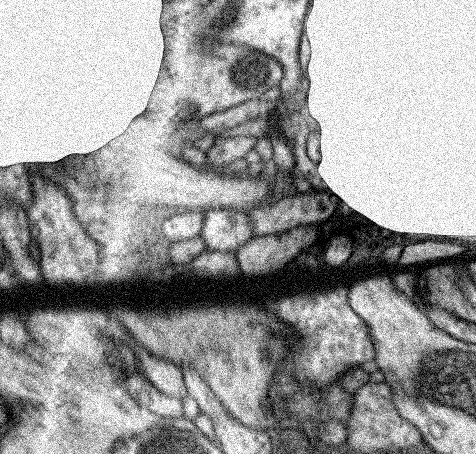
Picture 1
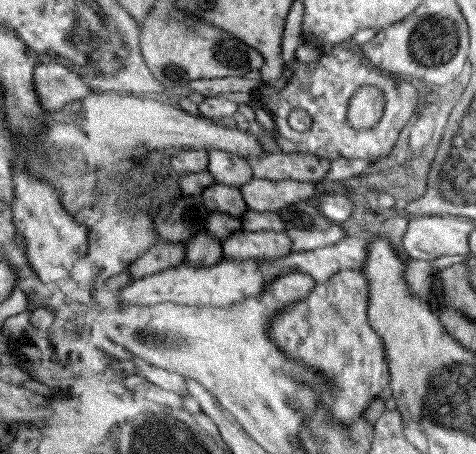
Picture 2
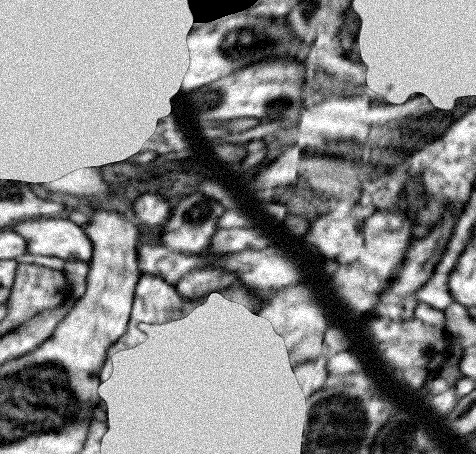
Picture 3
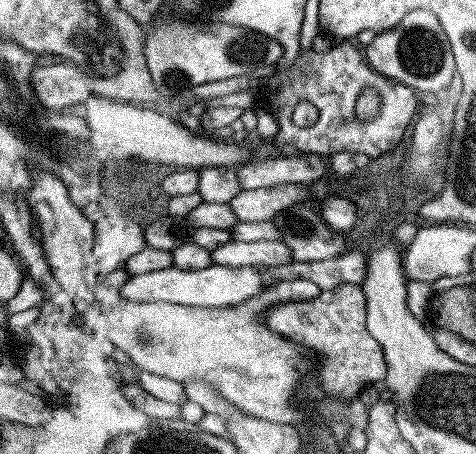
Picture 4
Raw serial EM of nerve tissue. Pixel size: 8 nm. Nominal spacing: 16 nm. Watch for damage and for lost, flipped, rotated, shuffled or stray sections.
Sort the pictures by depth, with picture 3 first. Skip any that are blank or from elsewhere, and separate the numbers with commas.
3, 4, 1, 2

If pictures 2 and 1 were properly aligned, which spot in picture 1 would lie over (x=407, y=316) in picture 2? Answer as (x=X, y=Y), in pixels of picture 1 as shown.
(x=392, y=310)

